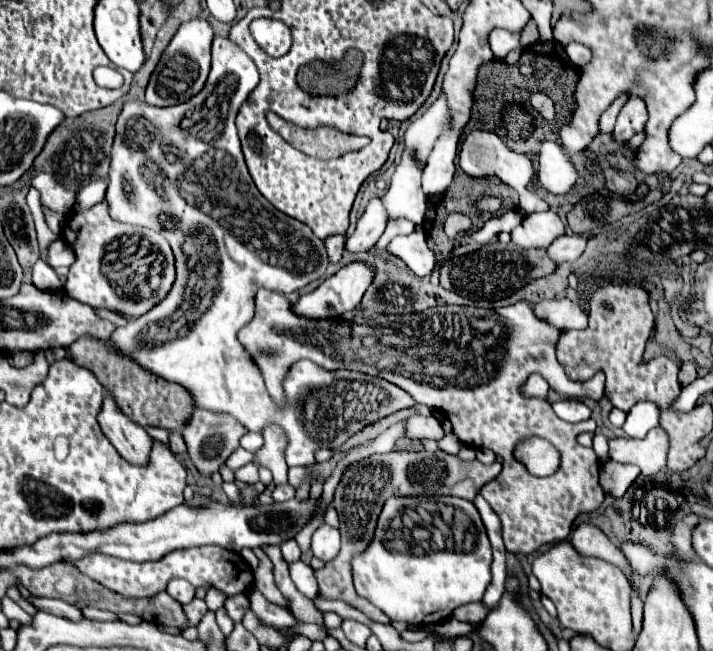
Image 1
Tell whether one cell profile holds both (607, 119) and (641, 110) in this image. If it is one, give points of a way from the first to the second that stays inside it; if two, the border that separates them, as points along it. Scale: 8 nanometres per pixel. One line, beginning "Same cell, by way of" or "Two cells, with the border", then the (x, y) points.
Two cells, with the border (610, 134), (614, 130), (614, 125), (616, 124), (616, 119), (620, 110), (625, 105), (629, 97)

